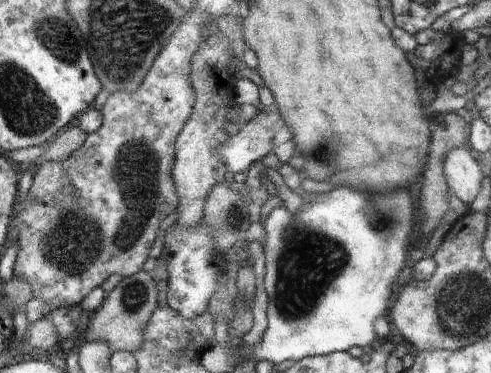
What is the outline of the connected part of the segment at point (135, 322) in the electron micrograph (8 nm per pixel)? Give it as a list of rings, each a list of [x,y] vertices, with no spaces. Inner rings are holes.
[[[140,270],[135,274],[123,277],[112,291],[109,291],[105,296],[105,300],[102,305],[90,315],[90,322],[88,325],[88,332],[83,338],[83,341],[78,342],[78,346],[82,345],[86,341],[92,341],[97,339],[108,340],[111,353],[116,350],[126,350],[130,353],[138,352],[145,343],[144,331],[149,323],[150,316],[153,311],[158,307],[158,290],[152,275],[149,271]]]

